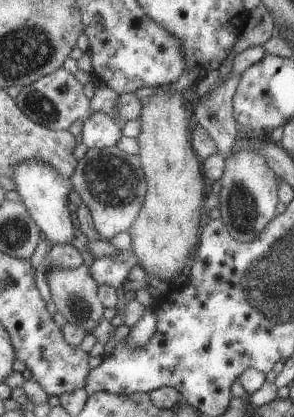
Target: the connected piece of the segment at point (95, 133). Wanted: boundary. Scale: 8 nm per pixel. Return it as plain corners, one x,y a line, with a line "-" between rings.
94,112
84,121
82,141
88,148
111,148
116,146
123,133
119,122
103,112

